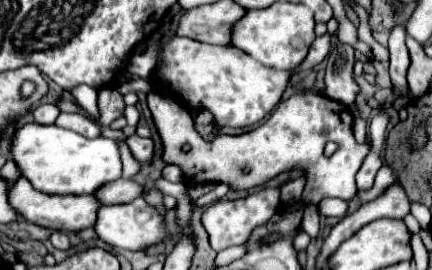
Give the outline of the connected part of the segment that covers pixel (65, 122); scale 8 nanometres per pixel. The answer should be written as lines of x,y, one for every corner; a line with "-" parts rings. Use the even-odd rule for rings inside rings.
62,112
62,114
58,116
58,120
56,120
56,126
68,128
68,130
72,130
72,132
78,132
78,134
84,136
84,138
98,138
98,136
100,136
98,126
96,126
94,122
90,124
84,116
78,116
78,114
66,114
66,112

